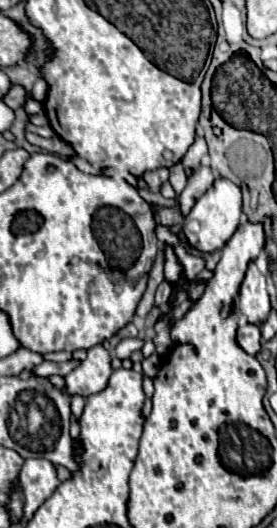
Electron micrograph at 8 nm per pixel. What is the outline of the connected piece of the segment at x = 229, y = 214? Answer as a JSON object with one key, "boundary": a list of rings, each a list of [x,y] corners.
{"boundary":[[[215,177],[213,185],[195,201],[193,209],[185,215],[183,233],[195,249],[199,249],[201,253],[213,253],[219,251],[235,233],[239,217],[241,217],[241,189],[229,179]]]}

